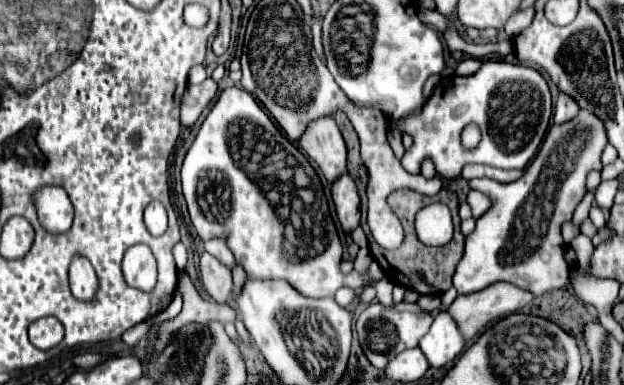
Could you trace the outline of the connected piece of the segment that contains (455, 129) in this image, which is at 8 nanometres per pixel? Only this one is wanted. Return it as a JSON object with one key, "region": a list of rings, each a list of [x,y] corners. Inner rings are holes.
{"region":[[[485,61],[475,75],[443,77],[419,113],[395,123],[401,133],[413,137],[413,147],[405,151],[401,163],[409,173],[419,173],[421,161],[429,157],[437,173],[447,179],[459,177],[465,163],[525,169],[545,137],[549,117],[551,93],[535,69],[503,61]],[[467,123],[481,125],[481,143],[473,151],[463,149],[459,139]]]}

